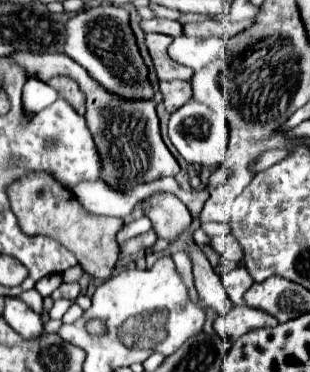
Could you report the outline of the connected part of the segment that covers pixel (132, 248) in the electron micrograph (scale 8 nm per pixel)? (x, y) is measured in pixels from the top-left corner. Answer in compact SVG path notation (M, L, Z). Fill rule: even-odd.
M150 229L148 233L142 233L142 235L136 235L132 237L130 241L126 241L124 245L120 245L120 255L134 255L138 253L140 249L150 249L154 243L156 243L156 233Z

